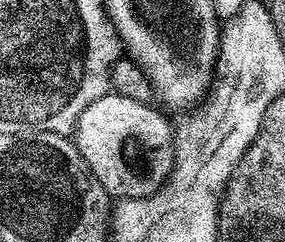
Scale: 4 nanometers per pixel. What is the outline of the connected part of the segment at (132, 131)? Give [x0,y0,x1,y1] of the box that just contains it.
[74,95,174,199]

